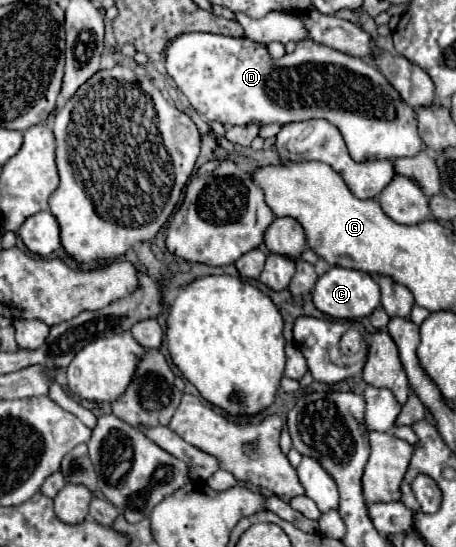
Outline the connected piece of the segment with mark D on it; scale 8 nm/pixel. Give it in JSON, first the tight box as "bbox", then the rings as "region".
{"bbox":[165,32,423,162],"region":[[[191,32],[177,36],[169,48],[165,66],[169,76],[175,80],[177,88],[187,96],[191,106],[201,112],[209,122],[221,124],[291,124],[309,118],[325,118],[339,128],[349,148],[349,156],[355,162],[365,162],[373,158],[395,160],[401,156],[415,156],[423,142],[417,132],[417,116],[415,110],[409,108],[399,92],[373,68],[369,60],[353,58],[313,40],[297,42],[295,52],[285,54],[277,60],[271,58],[265,44],[257,44],[249,38],[231,38],[221,34],[207,32]]]}

